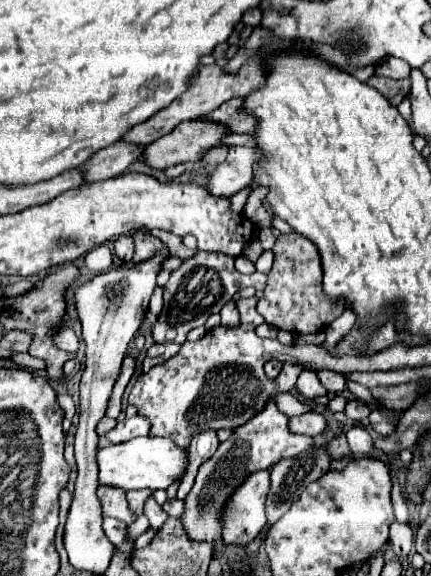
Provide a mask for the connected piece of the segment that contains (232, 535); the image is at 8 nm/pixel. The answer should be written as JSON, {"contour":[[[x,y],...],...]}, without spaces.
{"contour":[[[268,470],[254,472],[250,480],[230,502],[230,512],[226,512],[226,528],[222,530],[226,544],[248,544],[266,526],[266,496],[270,492]]]}

